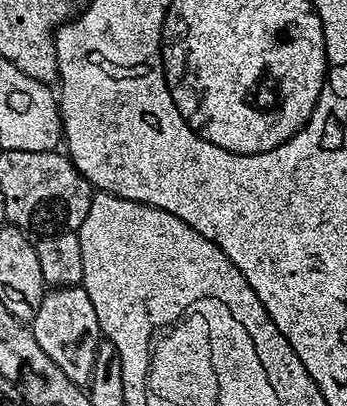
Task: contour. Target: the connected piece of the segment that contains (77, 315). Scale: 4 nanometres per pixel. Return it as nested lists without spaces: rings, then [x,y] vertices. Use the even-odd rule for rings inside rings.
[[[55,287],[43,294],[40,305],[32,317],[32,330],[40,349],[64,369],[73,383],[89,384],[92,365],[96,361],[96,349],[100,342],[98,318],[85,287]]]

